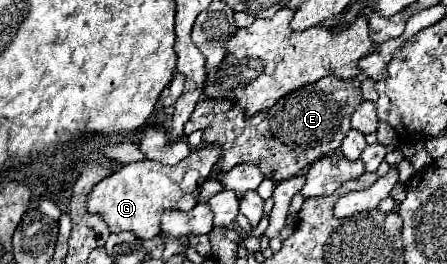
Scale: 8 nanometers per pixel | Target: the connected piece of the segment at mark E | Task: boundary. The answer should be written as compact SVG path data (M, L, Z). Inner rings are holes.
M326 76L314 84L306 84L288 96L280 98L272 108L262 110L254 116L248 116L246 110L240 106L234 106L232 110L218 114L210 126L204 130L204 142L208 144L218 144L222 148L222 158L220 158L220 170L230 170L232 166L240 162L248 162L260 168L264 178L270 178L274 184L280 184L282 180L288 180L292 176L302 174L308 166L312 166L316 160L336 152L344 140L344 136L350 130L350 118L356 110L356 106L362 102L362 92L360 92L360 82L356 78L352 80L340 80L336 76Z

